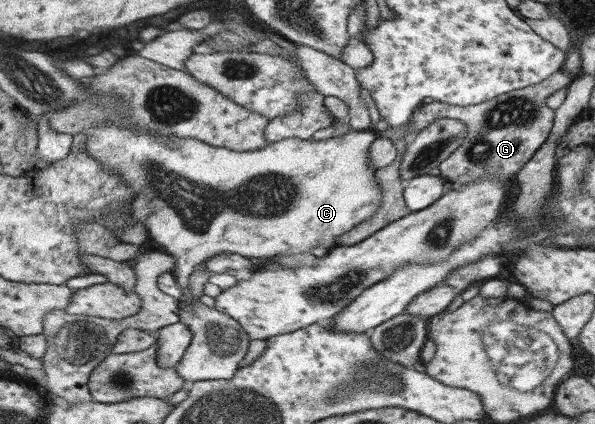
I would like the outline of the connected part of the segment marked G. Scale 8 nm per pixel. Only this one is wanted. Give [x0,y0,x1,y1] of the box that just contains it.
[401,69,573,185]

